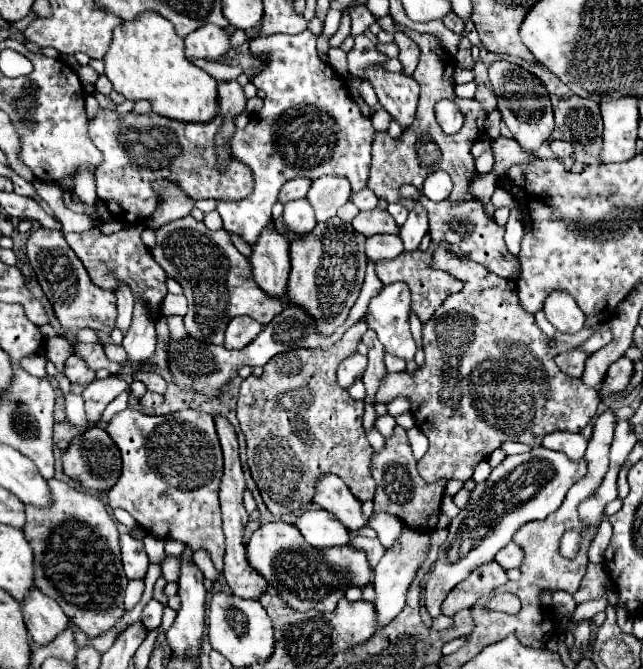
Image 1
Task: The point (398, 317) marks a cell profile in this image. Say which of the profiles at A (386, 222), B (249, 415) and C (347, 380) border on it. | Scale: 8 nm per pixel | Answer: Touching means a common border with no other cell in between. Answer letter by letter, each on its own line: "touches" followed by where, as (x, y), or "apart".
A: apart
B: touches (366, 323)
C: apart

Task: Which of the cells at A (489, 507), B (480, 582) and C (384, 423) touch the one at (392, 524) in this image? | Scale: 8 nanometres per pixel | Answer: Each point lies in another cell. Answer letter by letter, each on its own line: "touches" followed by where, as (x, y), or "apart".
A: apart
B: apart
C: apart

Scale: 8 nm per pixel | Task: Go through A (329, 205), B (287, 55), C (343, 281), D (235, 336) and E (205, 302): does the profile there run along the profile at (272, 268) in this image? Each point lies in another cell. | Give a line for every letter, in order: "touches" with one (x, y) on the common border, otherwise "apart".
A: apart
B: touches (261, 232)
C: touches (289, 268)
D: apart
E: touches (259, 286)

